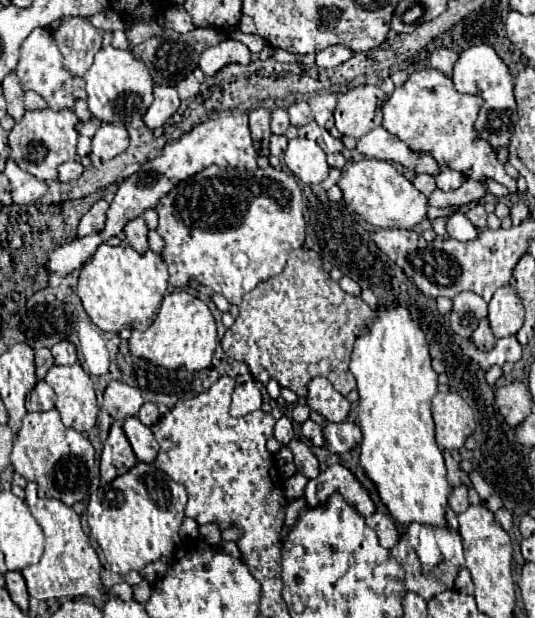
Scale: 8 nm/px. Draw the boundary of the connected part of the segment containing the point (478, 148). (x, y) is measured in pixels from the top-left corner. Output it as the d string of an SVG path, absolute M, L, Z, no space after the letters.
M423 69L409 75L409 79L401 87L395 87L393 95L383 103L383 127L391 135L399 137L411 151L433 155L443 169L455 169L467 179L481 183L493 179L515 193L515 179L505 173L489 143L485 143L485 139L477 139L475 121L481 103L483 99L479 95L459 93L453 87L451 77L441 75L441 71Z

